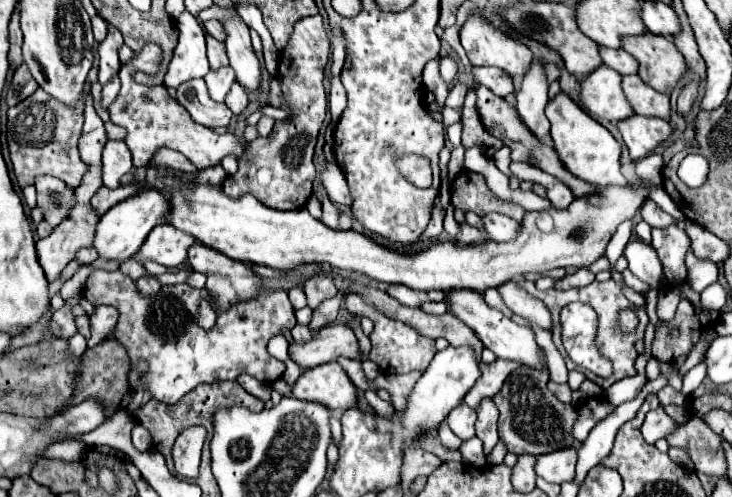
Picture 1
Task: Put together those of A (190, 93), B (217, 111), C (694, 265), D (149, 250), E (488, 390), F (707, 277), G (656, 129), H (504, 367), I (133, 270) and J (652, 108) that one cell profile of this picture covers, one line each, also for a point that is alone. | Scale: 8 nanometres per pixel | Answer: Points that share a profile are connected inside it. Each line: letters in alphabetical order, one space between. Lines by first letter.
A B
C F
D
E H
G
I
J

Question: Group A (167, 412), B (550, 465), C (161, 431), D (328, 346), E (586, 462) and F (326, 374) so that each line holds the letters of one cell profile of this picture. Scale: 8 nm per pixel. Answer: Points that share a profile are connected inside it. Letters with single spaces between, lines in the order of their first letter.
A C
B
D
E
F

